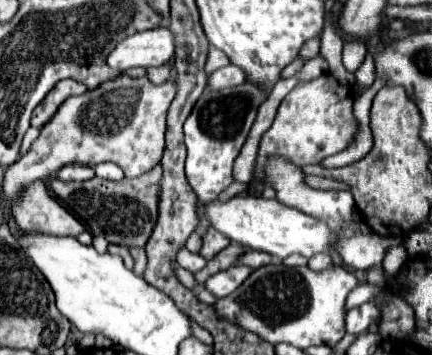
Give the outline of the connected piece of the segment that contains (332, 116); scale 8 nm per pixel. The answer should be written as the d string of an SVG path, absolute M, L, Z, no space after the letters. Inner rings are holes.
M331 74L297 84L297 88L293 88L293 92L289 92L289 96L281 102L271 130L267 130L269 138L261 138L259 142L255 178L259 180L263 176L263 166L269 154L281 154L297 166L307 166L319 164L323 158L349 148L359 126L353 116L353 96L347 94L349 88L341 86Z

